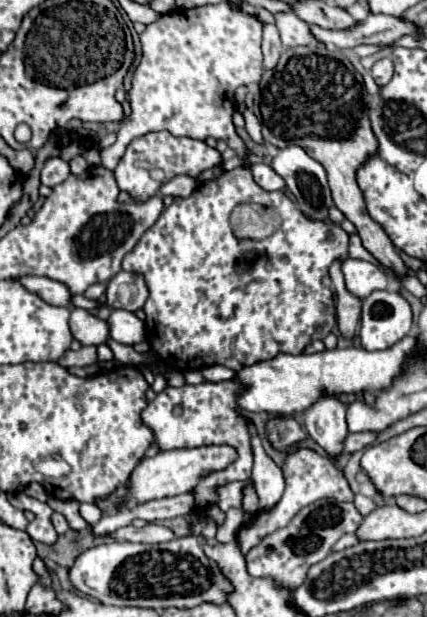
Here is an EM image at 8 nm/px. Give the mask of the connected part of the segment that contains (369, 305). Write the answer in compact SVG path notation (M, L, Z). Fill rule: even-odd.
M377 290L363 300L359 340L365 350L385 350L409 332L411 308L401 294Z

